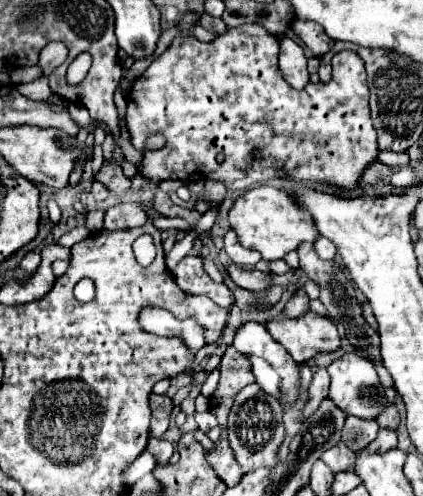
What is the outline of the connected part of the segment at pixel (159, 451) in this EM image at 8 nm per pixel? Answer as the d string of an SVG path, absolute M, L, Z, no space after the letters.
M149 438L147 450L153 454L155 466L167 466L167 464L169 464L169 458L173 456L173 446L171 446L171 442L161 440L161 438Z

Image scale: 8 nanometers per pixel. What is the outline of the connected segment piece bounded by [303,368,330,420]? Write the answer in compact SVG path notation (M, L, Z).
M317 368L317 372L313 374L313 382L311 382L311 386L309 386L309 402L307 402L305 410L303 410L303 420L309 418L309 414L319 406L321 398L327 396L329 386L330 378L327 370L325 370L325 368Z

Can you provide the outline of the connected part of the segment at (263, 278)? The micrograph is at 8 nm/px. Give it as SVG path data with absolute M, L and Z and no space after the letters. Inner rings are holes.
M229 266L229 276L231 280L245 288L245 290L267 290L269 288L269 280L271 280L271 272L261 272L261 270L241 270L239 266Z

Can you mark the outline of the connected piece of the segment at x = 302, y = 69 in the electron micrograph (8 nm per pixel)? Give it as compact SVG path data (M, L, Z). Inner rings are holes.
M283 36L279 38L279 68L283 78L293 86L293 88L303 88L309 82L307 74L307 58L303 54L303 48L293 42L291 38Z

